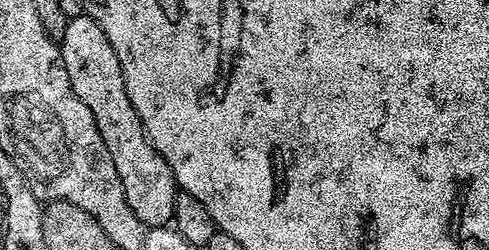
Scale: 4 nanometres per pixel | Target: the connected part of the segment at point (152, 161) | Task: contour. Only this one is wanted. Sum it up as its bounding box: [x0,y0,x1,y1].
[58,17,177,229]

